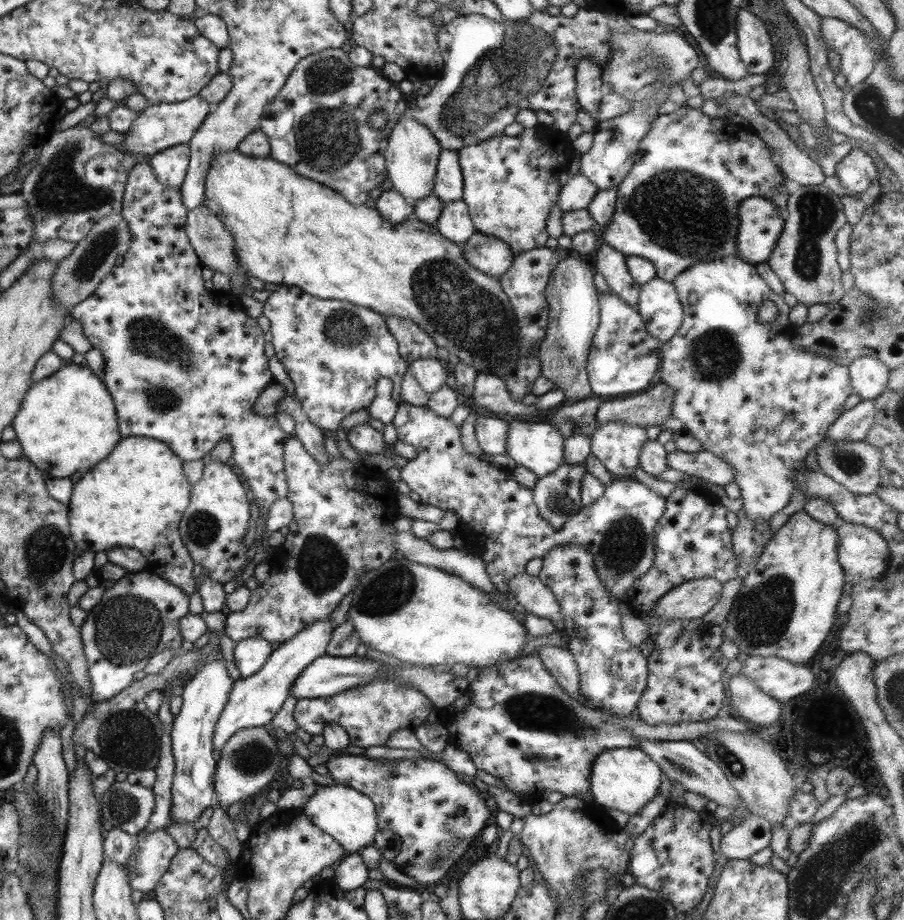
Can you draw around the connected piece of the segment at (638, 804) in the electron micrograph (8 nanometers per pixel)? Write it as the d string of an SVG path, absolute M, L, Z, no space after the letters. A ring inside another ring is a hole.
M639 747L611 749L596 754L596 759L590 764L588 774L588 789L593 803L605 811L609 808L620 810L629 816L637 814L640 808L649 802L658 792L660 768Z

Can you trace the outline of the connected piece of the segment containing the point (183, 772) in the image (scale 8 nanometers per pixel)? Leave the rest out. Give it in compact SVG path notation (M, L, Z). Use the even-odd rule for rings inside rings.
M223 659L211 661L203 666L190 680L188 680L179 695L182 703L178 714L172 718L170 730L170 751L174 760L174 769L170 786L170 801L168 814L168 825L176 822L195 822L205 808L212 806L214 800L213 773L217 762L213 760L212 736L219 715L221 714L224 704L227 702L229 691L231 690L233 680L227 675L223 665Z

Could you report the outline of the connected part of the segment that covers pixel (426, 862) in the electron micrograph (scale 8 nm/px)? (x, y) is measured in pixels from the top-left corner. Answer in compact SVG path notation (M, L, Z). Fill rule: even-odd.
M335 754L334 756L328 757L324 762L326 766L327 773L330 778L336 782L337 785L348 786L349 788L353 788L357 792L364 794L374 805L375 807L375 816L376 816L376 825L378 830L390 830L392 834L396 834L398 836L398 840L400 840L400 846L398 848L398 852L393 858L392 862L395 865L395 868L405 876L409 878L413 878L413 880L419 885L419 890L421 889L432 889L435 885L441 882L447 874L449 874L449 870L459 862L459 858L463 858L463 854L469 850L469 846L473 844L473 840L475 840L475 836L481 833L483 828L485 828L485 822L489 822L492 819L493 813L487 809L485 805L485 801L482 799L482 795L475 787L471 787L463 781L459 782L456 774L447 768L446 765L441 763L440 761L434 759L425 759L421 756L419 757L411 757L409 759L394 759L386 761L385 759L370 759L365 757L364 755L350 755L350 754Z

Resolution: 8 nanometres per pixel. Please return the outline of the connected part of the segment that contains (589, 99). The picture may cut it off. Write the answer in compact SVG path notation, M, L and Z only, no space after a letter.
M579 58L574 68L574 91L577 102L581 106L581 110L594 118L594 124L599 124L595 115L601 98L599 91L602 84L600 69L598 64L589 58Z

